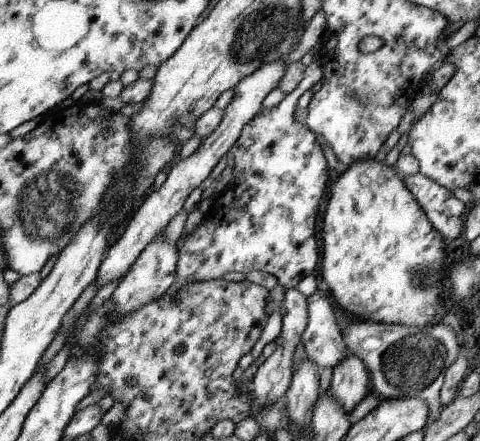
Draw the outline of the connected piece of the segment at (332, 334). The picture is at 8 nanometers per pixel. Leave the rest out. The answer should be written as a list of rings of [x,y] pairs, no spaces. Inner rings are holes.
[[[320,290],[306,299],[308,323],[302,334],[306,356],[320,369],[334,369],[350,352],[342,338],[342,330],[335,322],[333,300],[327,291]],[[320,293],[325,293],[328,298]]]

